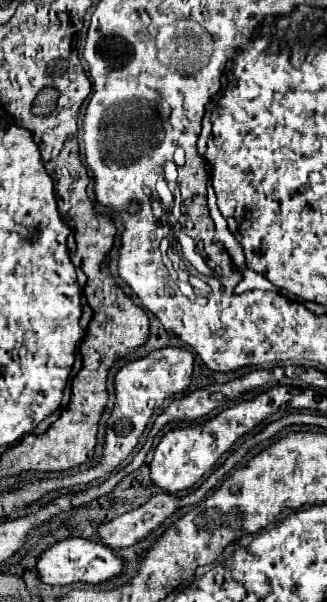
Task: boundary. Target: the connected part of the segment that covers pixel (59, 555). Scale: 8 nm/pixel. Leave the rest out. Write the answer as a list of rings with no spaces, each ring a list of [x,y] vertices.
[[[65,538],[55,542],[53,546],[49,546],[39,558],[37,558],[37,576],[45,582],[45,584],[73,584],[73,582],[91,582],[91,584],[99,584],[107,578],[113,578],[117,574],[121,574],[123,562],[119,556],[113,554],[111,548],[99,544],[99,542],[91,542],[85,538]]]

